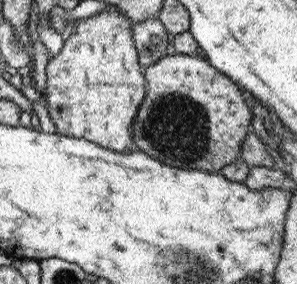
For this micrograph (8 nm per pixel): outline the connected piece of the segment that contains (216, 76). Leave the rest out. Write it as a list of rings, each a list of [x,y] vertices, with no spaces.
[[[167,54],[143,69],[146,96],[132,124],[136,150],[167,166],[211,173],[241,160],[252,111],[237,84],[197,54]]]

